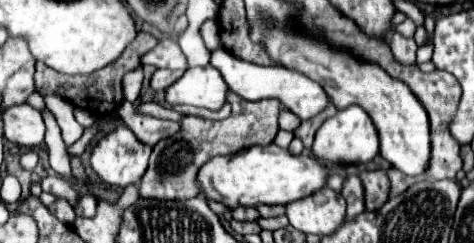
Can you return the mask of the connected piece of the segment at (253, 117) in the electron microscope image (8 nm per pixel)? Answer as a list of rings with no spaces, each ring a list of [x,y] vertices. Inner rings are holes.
[[[230,92],[228,102],[232,104],[232,114],[226,120],[202,120],[198,116],[184,116],[180,122],[182,128],[178,134],[160,140],[150,156],[150,166],[142,176],[138,186],[140,198],[156,198],[156,200],[190,200],[198,196],[196,174],[200,166],[212,158],[214,154],[236,154],[250,146],[266,146],[274,140],[278,132],[278,100],[258,100],[248,102],[238,94]]]

